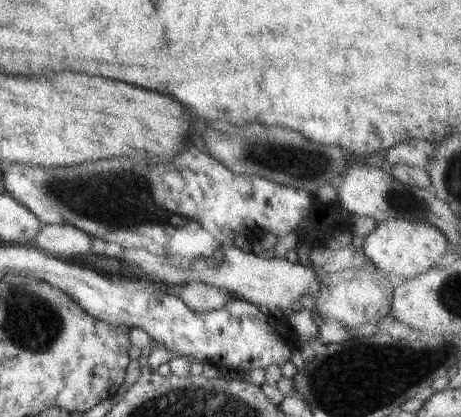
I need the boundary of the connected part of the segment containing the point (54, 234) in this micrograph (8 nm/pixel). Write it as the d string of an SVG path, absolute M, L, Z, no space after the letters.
M42 224L35 240L29 244L37 249L51 251L61 259L72 260L73 256L85 256L92 252L91 236L66 224Z

